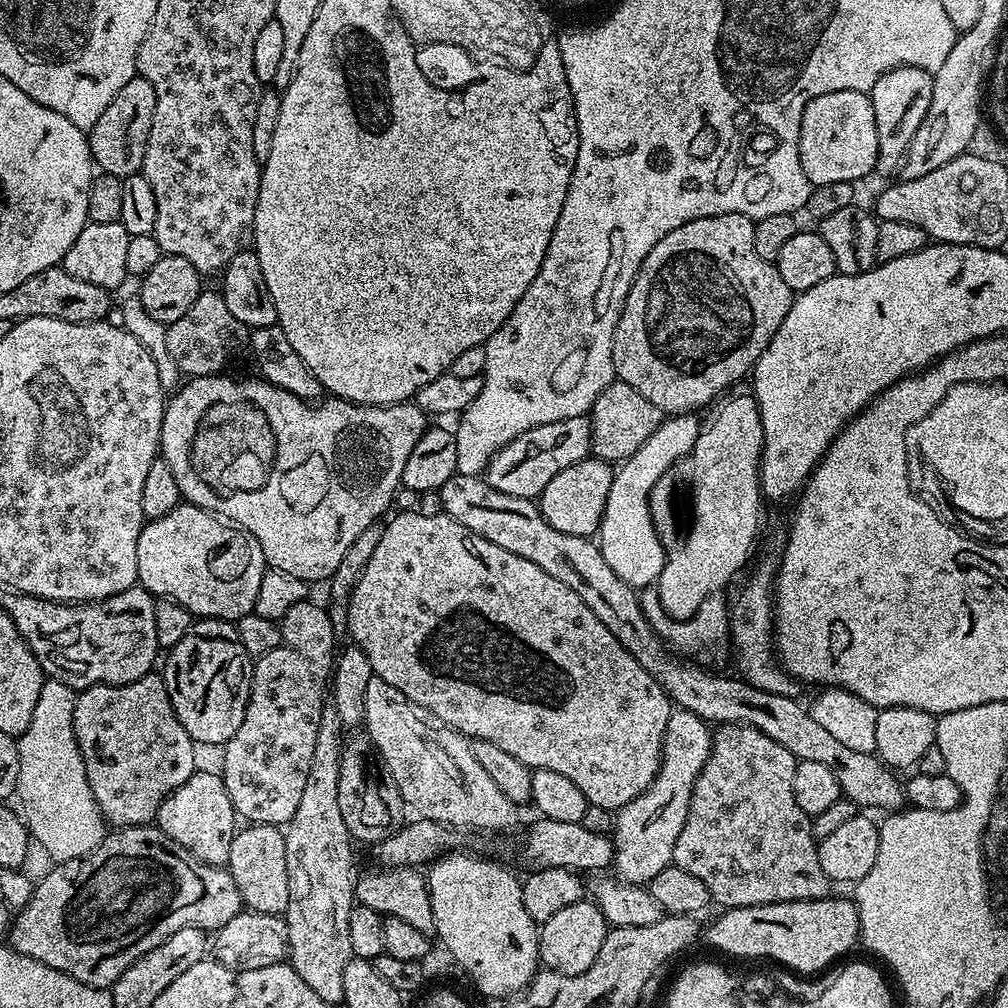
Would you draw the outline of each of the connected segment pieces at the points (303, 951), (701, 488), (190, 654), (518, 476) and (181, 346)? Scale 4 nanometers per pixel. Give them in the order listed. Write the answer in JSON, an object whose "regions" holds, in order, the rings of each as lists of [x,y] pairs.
{"regions":[[[[325,703],[318,722],[318,742],[314,742],[314,758],[306,773],[306,787],[294,818],[283,829],[286,842],[286,874],[290,874],[290,902],[284,912],[288,923],[288,956],[292,969],[333,1006],[344,1003],[342,973],[353,960],[350,946],[350,910],[354,903],[352,847],[354,841],[342,822],[338,807],[338,770],[342,747],[342,725],[338,710]]],[[[751,394],[731,396],[723,401],[725,404],[717,410],[716,417],[693,439],[688,457],[669,465],[657,477],[653,488],[655,497],[664,496],[661,540],[666,553],[664,570],[654,585],[654,591],[659,594],[660,612],[664,612],[664,620],[668,620],[668,624],[680,624],[680,628],[696,624],[696,616],[700,614],[692,612],[706,603],[708,598],[716,600],[716,596],[720,596],[720,604],[728,600],[730,582],[746,560],[751,559],[752,549],[759,537],[764,510],[760,504],[762,489],[759,480],[760,455],[764,453],[760,407],[756,405],[756,397]]],[[[200,618],[192,625],[192,629],[178,642],[178,646],[167,649],[168,661],[164,664],[162,675],[164,685],[170,694],[170,702],[174,706],[174,714],[178,714],[178,722],[190,734],[197,745],[217,744],[223,746],[242,726],[242,718],[246,714],[248,694],[252,691],[253,661],[246,646],[242,646],[242,638],[238,638],[235,623],[226,620],[209,620]]],[[[587,415],[562,418],[558,422],[546,422],[542,426],[534,426],[518,434],[518,438],[514,438],[509,444],[498,449],[488,461],[486,479],[490,486],[494,486],[494,490],[502,490],[502,494],[514,494],[514,498],[536,500],[542,494],[542,490],[546,490],[546,485],[550,483],[550,478],[554,478],[554,474],[562,474],[566,466],[574,466],[578,462],[589,459],[591,451],[592,421]]],[[[201,291],[199,298],[178,318],[178,322],[167,325],[163,329],[164,348],[168,351],[167,359],[177,373],[185,377],[214,376],[225,371],[224,368],[240,351],[247,349],[250,344],[250,329],[226,307],[223,291]]]]}

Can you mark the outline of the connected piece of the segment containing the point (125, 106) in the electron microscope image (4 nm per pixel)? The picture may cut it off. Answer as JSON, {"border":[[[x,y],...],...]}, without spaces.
{"border":[[[135,75],[114,94],[114,102],[98,117],[98,122],[87,133],[95,167],[100,172],[118,177],[135,176],[143,169],[146,142],[150,140],[150,126],[154,122],[156,91],[146,78]]]}

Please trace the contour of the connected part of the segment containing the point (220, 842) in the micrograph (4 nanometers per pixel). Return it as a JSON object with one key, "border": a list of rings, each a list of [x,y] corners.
{"border":[[[197,770],[182,786],[178,786],[162,802],[155,823],[160,831],[174,838],[183,848],[190,850],[207,864],[227,865],[230,842],[238,831],[238,817],[226,794],[223,775]]]}

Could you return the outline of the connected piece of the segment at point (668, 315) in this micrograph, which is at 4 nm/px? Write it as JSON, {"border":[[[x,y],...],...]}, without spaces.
{"border":[[[742,214],[694,218],[694,222],[678,226],[678,230],[670,230],[646,254],[614,330],[612,366],[618,379],[634,386],[642,398],[650,398],[661,412],[696,414],[715,396],[723,397],[731,384],[751,373],[770,338],[782,326],[794,294],[782,282],[775,263],[758,258],[758,250],[754,250],[755,229],[752,219]]]}

